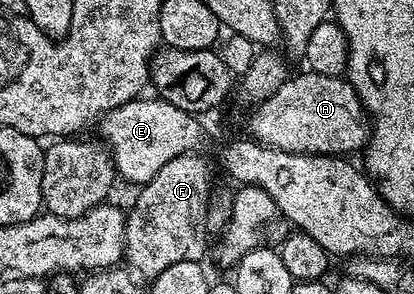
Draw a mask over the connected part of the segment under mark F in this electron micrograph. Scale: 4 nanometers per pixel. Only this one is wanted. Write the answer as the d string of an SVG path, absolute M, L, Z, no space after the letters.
M189 154L166 162L150 182L142 185L124 221L124 255L133 273L153 278L176 262L205 259L204 247L210 241L206 214L211 180L207 162L200 154Z

